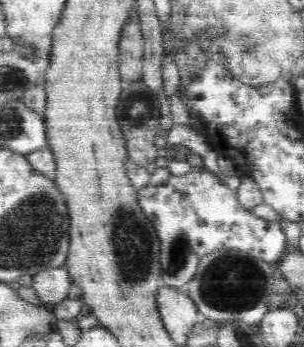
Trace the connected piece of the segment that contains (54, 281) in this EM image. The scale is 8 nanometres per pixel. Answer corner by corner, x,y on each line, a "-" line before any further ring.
65,267
49,268
36,272
33,281
36,295
49,306
67,299
72,283
68,270

